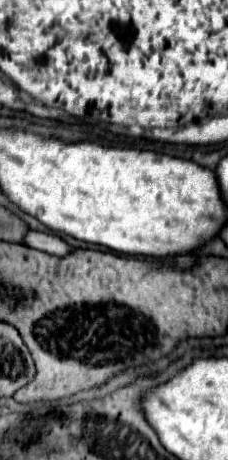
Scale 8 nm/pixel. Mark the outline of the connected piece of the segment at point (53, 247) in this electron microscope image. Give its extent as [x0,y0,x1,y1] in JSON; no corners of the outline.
[25,231,75,257]

